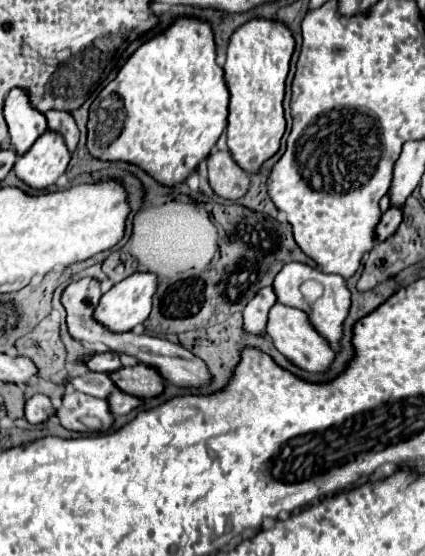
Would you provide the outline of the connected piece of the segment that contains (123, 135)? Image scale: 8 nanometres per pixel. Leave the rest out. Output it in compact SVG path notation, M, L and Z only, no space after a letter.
M177 16L171 26L143 42L121 66L115 80L109 82L89 108L89 138L91 156L103 160L127 160L139 164L155 180L165 186L181 184L191 170L215 148L215 142L227 124L229 90L223 68L215 62L217 46L213 28L207 20L195 16Z

